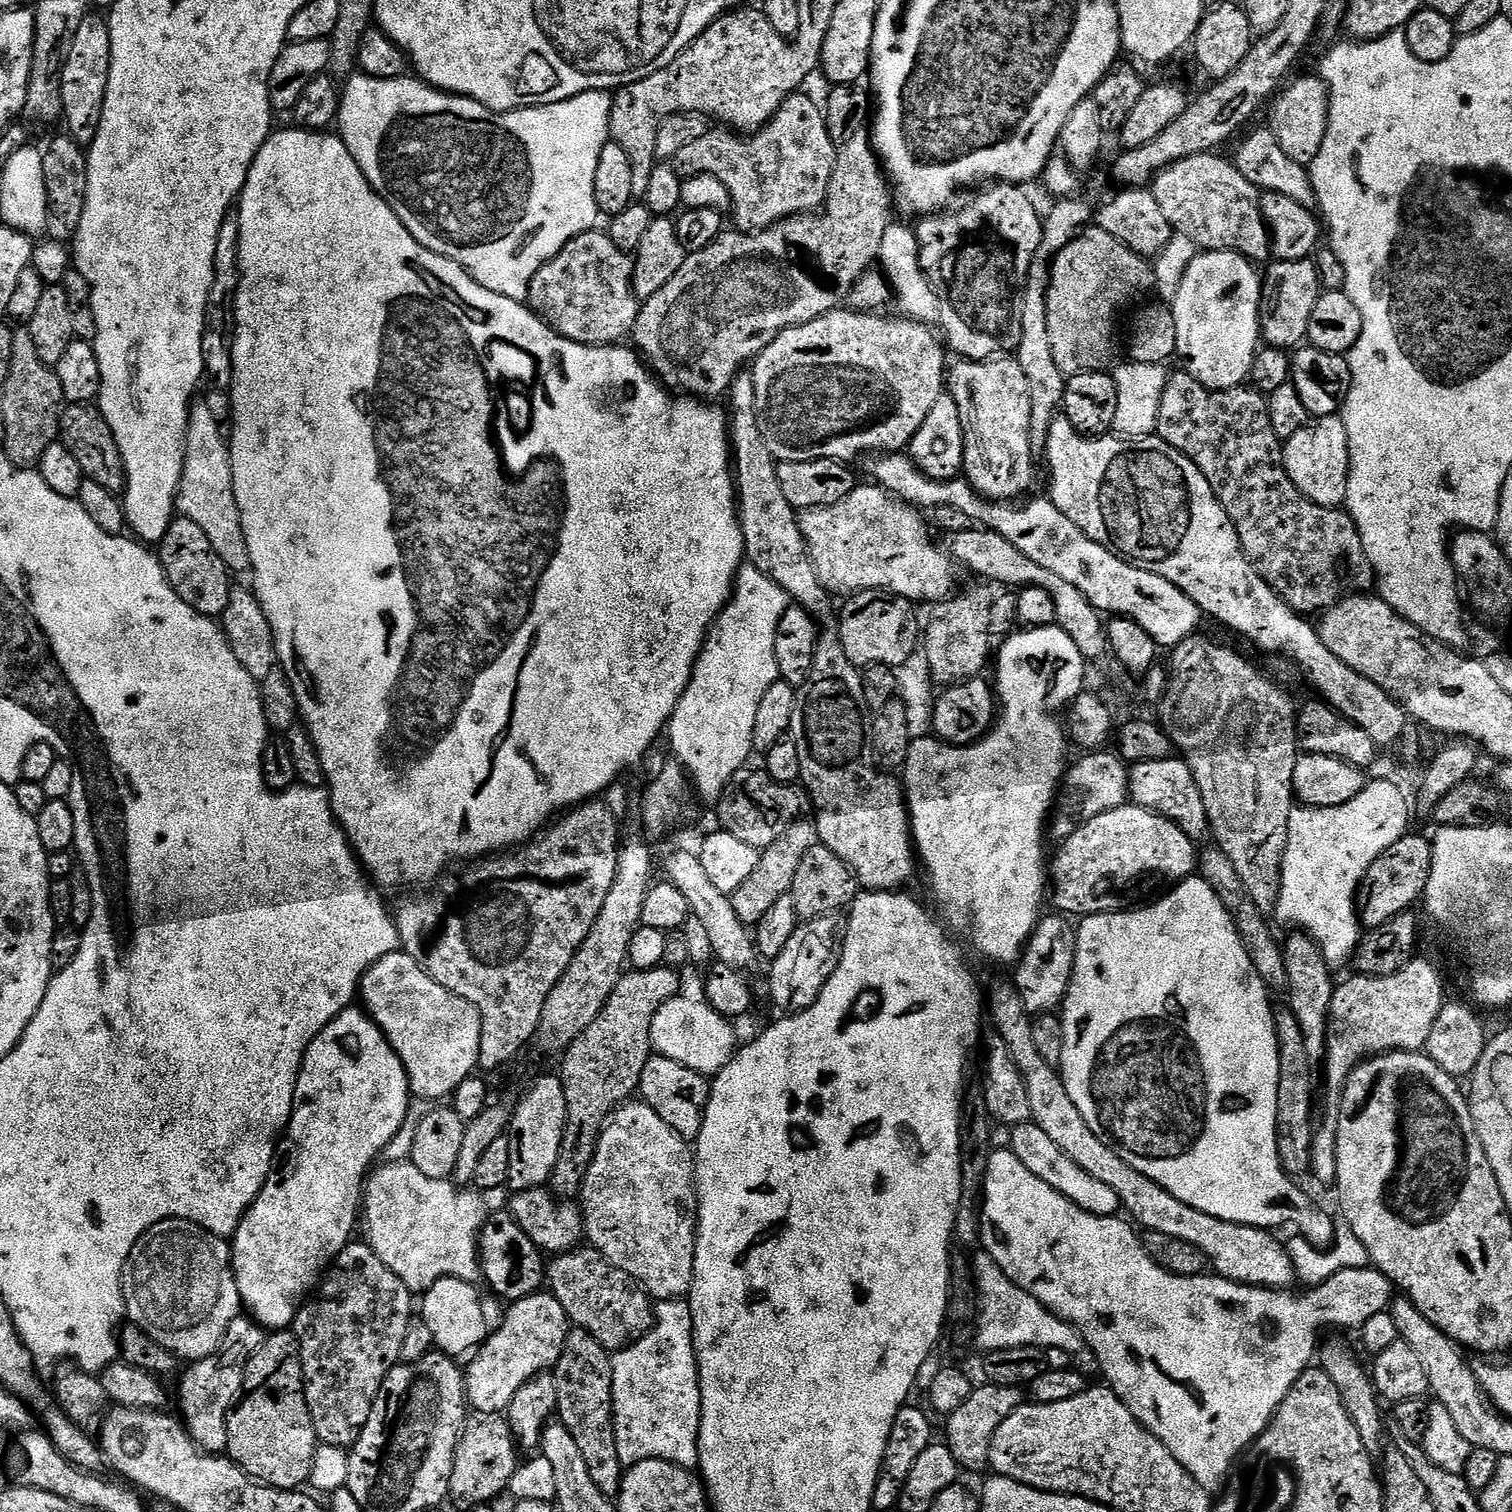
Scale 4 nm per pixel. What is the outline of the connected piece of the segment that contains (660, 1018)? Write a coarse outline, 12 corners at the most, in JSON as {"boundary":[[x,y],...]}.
{"boundary":[[703,999],[667,1000],[652,1046],[705,1078],[737,1051],[736,1032]]}

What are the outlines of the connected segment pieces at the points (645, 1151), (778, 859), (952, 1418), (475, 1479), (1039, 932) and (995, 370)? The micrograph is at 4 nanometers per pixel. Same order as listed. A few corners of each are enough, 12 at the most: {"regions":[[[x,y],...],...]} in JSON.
{"regions":[[[643,1102],[604,1125],[586,1240],[657,1301],[687,1297],[694,1152]],[[801,818],[760,852],[730,896],[747,926],[789,895],[802,858],[818,842]],[[1004,1382],[973,1387],[949,1411],[946,1443],[961,1469],[988,1464],[998,1426],[1025,1403]],[[503,1415],[479,1417],[456,1445],[448,1487],[484,1504],[513,1483],[518,1445]],[[1045,915],[1014,968],[1030,1014],[1057,1011],[1072,983],[1076,928]],[[1019,359],[964,360],[950,395],[963,475],[1012,502],[1032,484]]]}

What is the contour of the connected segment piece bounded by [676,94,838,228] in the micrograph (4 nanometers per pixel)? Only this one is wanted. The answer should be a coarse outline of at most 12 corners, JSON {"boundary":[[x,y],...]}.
{"boundary":[[782,102],[736,160],[737,135],[685,143],[681,173],[731,191],[768,228],[827,201],[838,145],[821,105]]}

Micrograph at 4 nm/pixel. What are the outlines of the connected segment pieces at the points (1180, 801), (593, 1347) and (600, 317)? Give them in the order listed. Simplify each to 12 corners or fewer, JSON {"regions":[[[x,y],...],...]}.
{"regions":[[[1183,759],[1146,760],[1126,780],[1130,800],[1159,811],[1194,842],[1210,825]],[[568,1340],[563,1423],[593,1482],[620,1491],[609,1353]],[[575,236],[532,280],[530,307],[575,344],[631,337],[634,260]]]}

